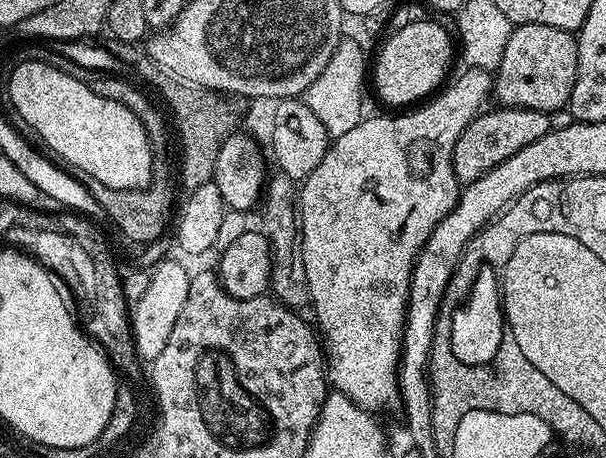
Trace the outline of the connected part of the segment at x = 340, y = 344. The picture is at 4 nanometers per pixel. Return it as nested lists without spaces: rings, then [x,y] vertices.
[[[474,66],[462,69],[462,71],[462,74],[453,83],[450,81],[440,93],[430,97],[424,104],[406,109],[404,112],[394,113],[397,114],[394,118],[366,117],[359,124],[355,124],[355,128],[351,128],[351,132],[343,132],[343,136],[332,139],[329,143],[329,151],[323,156],[323,160],[319,160],[319,168],[315,168],[315,172],[308,174],[299,186],[301,255],[307,272],[311,310],[317,313],[315,326],[323,339],[324,349],[327,351],[327,378],[336,393],[345,394],[356,406],[370,412],[389,410],[393,405],[398,405],[401,341],[405,335],[405,313],[409,307],[409,285],[413,275],[413,263],[417,261],[417,253],[425,247],[431,232],[439,224],[439,220],[443,220],[443,216],[447,216],[447,212],[451,212],[451,208],[455,208],[459,197],[459,183],[453,167],[453,149],[459,136],[471,124],[471,120],[482,113],[483,107],[486,105],[486,103],[484,104],[485,97],[488,94],[490,97],[495,90],[495,78],[490,71],[480,70]]]

